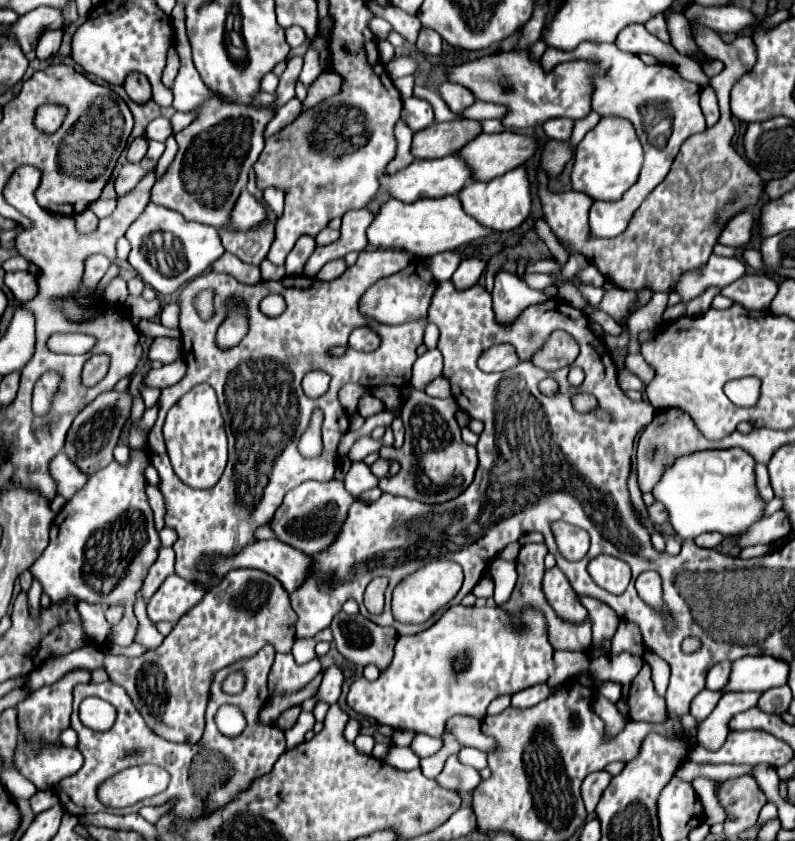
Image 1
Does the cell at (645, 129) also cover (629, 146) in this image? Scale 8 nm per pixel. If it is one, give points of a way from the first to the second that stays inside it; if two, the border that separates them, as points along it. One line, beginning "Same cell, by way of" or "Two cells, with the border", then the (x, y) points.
Two cells, with the border (633, 186), (638, 180), (643, 167), (644, 152), (642, 144), (637, 138), (634, 126), (628, 119), (618, 117), (617, 115), (606, 115), (603, 117)

